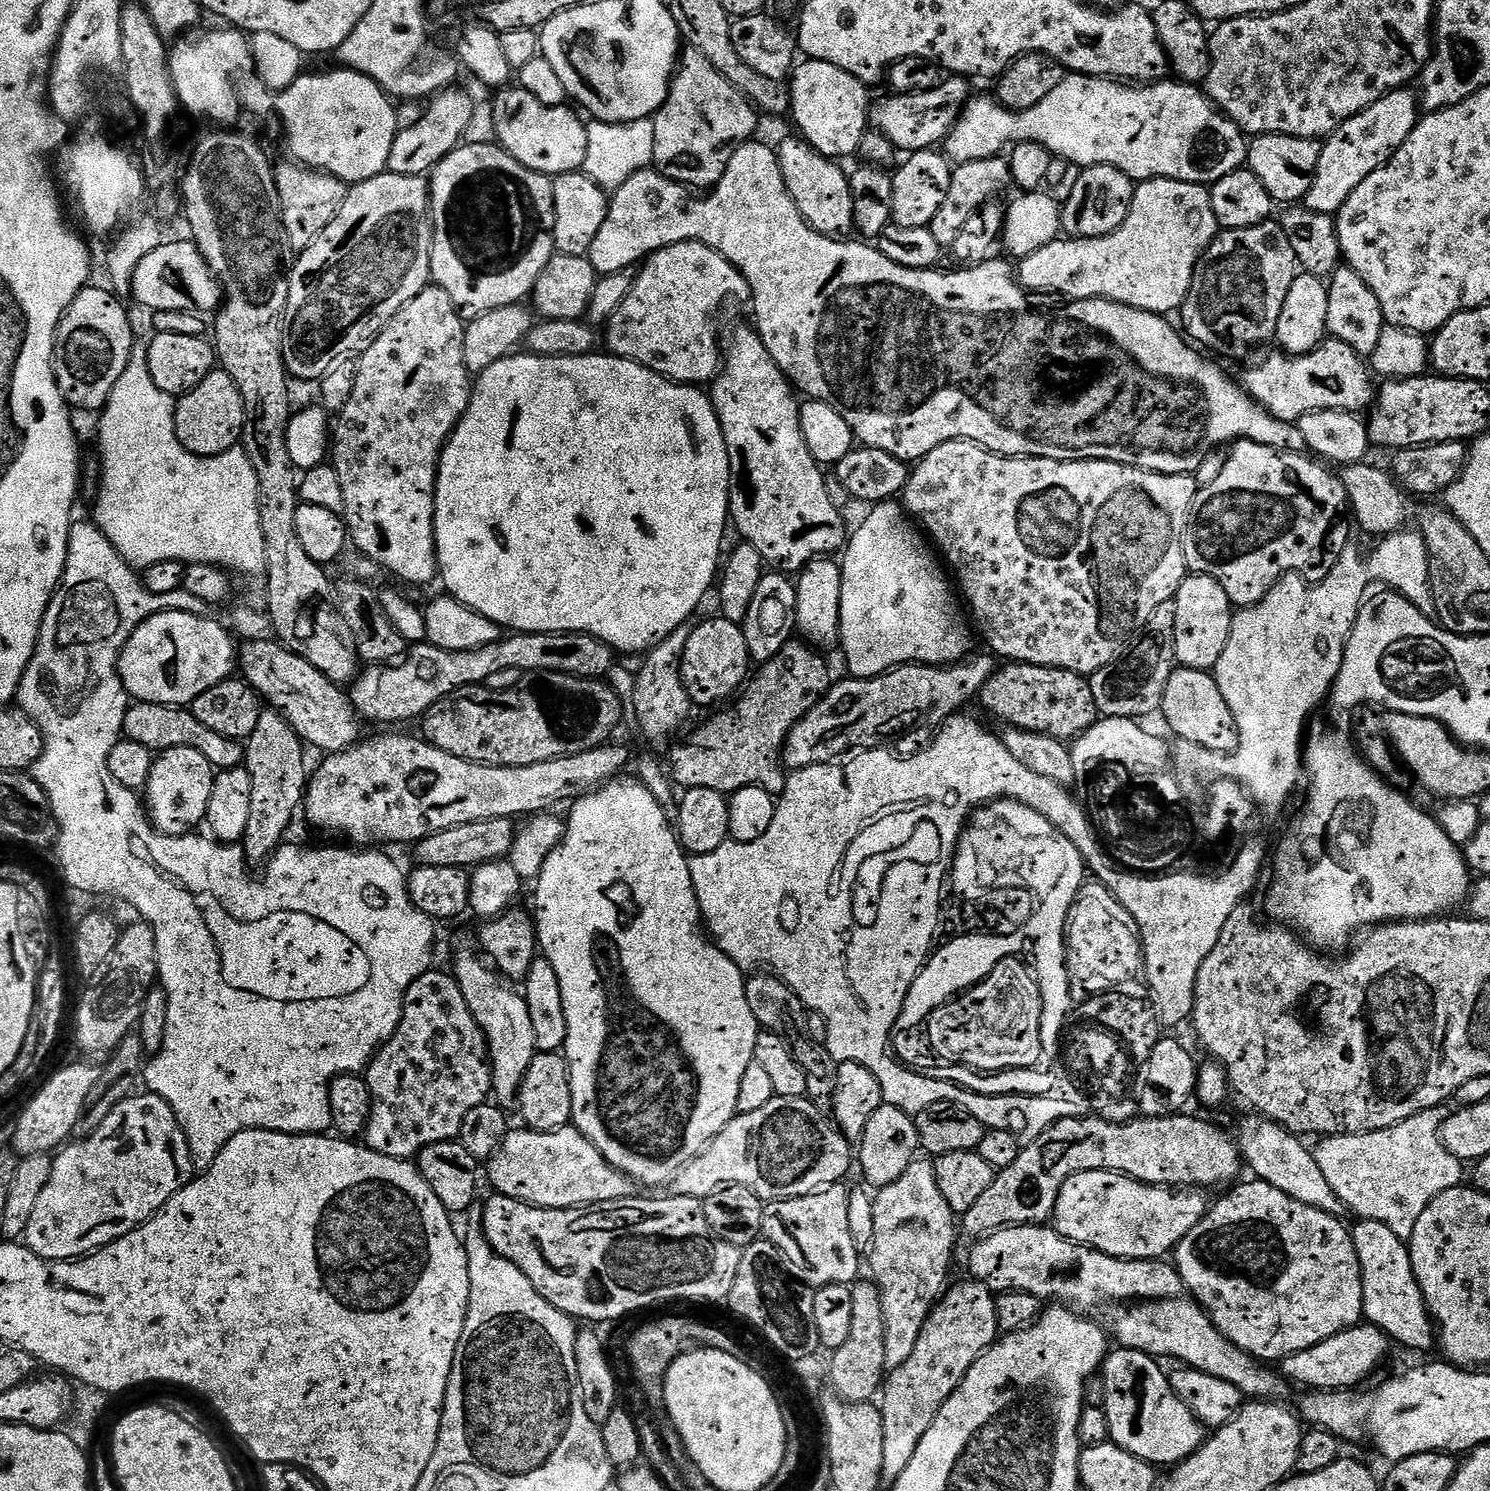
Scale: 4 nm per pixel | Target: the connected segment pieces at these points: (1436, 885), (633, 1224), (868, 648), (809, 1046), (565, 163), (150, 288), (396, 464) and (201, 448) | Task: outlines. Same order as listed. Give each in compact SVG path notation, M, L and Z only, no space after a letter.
M1314 724L1302 752L1306 780L1312 785L1300 817L1276 848L1276 877L1264 900L1267 919L1295 930L1311 947L1330 952L1332 948L1347 949L1359 928L1368 930L1389 922L1430 920L1455 913L1452 911L1469 899L1474 884L1461 845L1444 833L1435 815L1427 816L1402 793L1395 792L1357 751L1353 737L1351 740L1340 728Z
M499 1194L489 1195L489 1200L484 1204L484 1216L482 1215L482 1227L488 1245L494 1249L497 1256L506 1258L530 1278L534 1290L550 1302L562 1314L571 1316L577 1322L583 1320L620 1320L631 1312L640 1312L643 1308L652 1308L655 1304L664 1304L667 1300L705 1300L708 1304L716 1304L727 1301L730 1290L734 1286L734 1278L738 1274L738 1262L741 1249L736 1248L730 1242L718 1240L712 1234L710 1222L706 1222L706 1214L701 1201L693 1196L678 1196L669 1194L661 1200L647 1200L644 1196L633 1194L624 1200L614 1202L602 1202L601 1204L589 1204L587 1208L535 1208L532 1204L518 1202L514 1198L506 1198Z
M903 503L877 504L869 512L872 513L857 526L856 533L853 536L851 533L842 552L839 647L848 659L847 675L857 680L868 680L871 676L883 676L902 664L947 666L965 659L973 651L972 636L968 633L969 621L949 573L942 564L940 569L936 561L937 553L931 547L924 548L925 537L910 519Z
M760 970L745 979L744 989L746 1002L750 1002L750 1010L754 1010L754 1018L760 1023L761 1029L778 1034L778 1038L782 1038L786 1046L790 1046L794 1054L794 1062L798 1062L798 1066L802 1066L802 1074L806 1074L808 1093L815 1093L816 1084L822 1083L823 1080L835 1081L838 1061L830 1055L824 1044L814 1042L814 1038L810 1038L808 1012L790 985L784 983L771 971Z
M508 86L499 93L496 104L491 105L496 127L496 140L522 166L535 172L547 173L548 160L552 160L553 173L573 171L572 164L572 112L571 107L542 106L524 88Z
M188 238L178 241L177 244L161 242L153 252L146 254L146 258L142 258L142 262L138 262L130 277L130 283L137 302L152 312L174 310L212 314L222 303L220 283L202 258L200 249Z
M435 286L423 288L410 303L402 306L402 310L398 310L396 317L378 333L369 348L359 353L354 394L350 394L350 402L346 402L346 406L334 420L334 443L330 448L330 463L336 469L338 482L342 482L342 502L344 503L342 515L344 525L348 528L351 547L353 549L356 547L360 551L357 553L363 559L371 560L377 569L385 568L390 575L397 576L404 584L428 584L432 579L434 581L437 579L440 570L434 530L434 498L436 497L436 475L440 469L440 453L443 452L444 445L448 443L452 431L466 414L474 387L473 377L468 371L462 354L464 326L465 321L454 306L450 294L446 294L446 290Z
M214 370L206 374L206 378L202 378L202 382L194 386L194 390L176 400L176 433L178 442L182 442L186 451L195 456L220 456L241 443L244 434L244 399L230 374Z

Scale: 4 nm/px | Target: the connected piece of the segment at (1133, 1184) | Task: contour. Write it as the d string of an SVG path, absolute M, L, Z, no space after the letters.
M1083 1172L1074 1174L1062 1186L1054 1213L1054 1227L1060 1236L1076 1244L1097 1248L1119 1260L1159 1260L1167 1257L1198 1222L1208 1213L1210 1200L1200 1190L1162 1188L1158 1184L1144 1184L1117 1172Z

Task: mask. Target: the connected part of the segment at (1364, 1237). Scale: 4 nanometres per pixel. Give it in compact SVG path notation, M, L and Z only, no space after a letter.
M1363 1218L1351 1225L1354 1250L1360 1263L1360 1277L1364 1290L1363 1319L1387 1334L1389 1341L1405 1344L1416 1352L1424 1352L1434 1344L1434 1321L1428 1310L1423 1290L1414 1278L1408 1245L1390 1226Z

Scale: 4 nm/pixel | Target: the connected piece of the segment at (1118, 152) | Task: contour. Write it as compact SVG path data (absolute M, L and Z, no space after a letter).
M1068 74L1061 84L1046 94L1046 98L1042 98L1042 102L1038 102L1038 106L1030 106L1030 110L1025 112L1012 112L999 100L988 96L969 99L947 140L943 141L943 151L953 165L1000 156L1004 147L1007 149L1022 142L1034 142L1052 153L1053 157L1067 160L1072 166L1080 164L1081 169L1105 164L1122 170L1122 174L1134 182L1166 178L1211 186L1218 182L1218 178L1226 178L1226 174L1245 167L1248 158L1249 141L1240 127L1219 111L1197 85L1177 82L1172 78L1147 86L1133 86L1103 76Z

